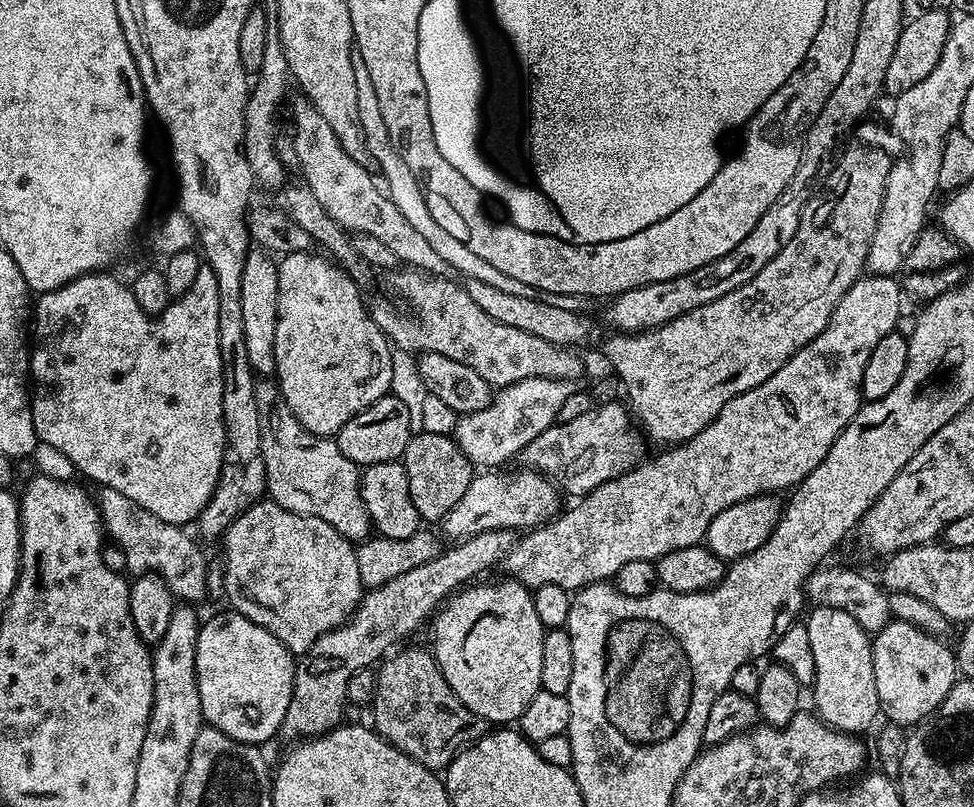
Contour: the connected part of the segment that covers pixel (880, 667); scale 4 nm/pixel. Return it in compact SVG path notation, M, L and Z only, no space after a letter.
M892 620L881 632L875 633L872 641L874 654L874 686L878 686L880 711L897 726L915 726L925 720L958 679L956 653L944 645L938 636L923 632L910 622Z

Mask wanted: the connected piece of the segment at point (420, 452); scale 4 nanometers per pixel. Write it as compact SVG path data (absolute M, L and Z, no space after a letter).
M420 431L410 438L406 446L402 463L406 470L406 482L410 482L410 499L414 502L414 510L418 510L421 521L443 521L470 486L474 475L474 465L462 454L452 436L430 434Z

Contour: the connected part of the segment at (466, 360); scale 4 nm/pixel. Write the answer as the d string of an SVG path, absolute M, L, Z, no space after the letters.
M407 266L393 271L391 276L393 294L401 296L412 307L412 316L392 304L384 304L374 319L397 349L413 354L444 354L455 362L470 366L497 389L522 382L522 378L581 379L580 360L572 353L575 351L571 347L558 348L542 338L526 334L526 330L518 330L518 326L502 326L494 322L494 318L470 298L463 283L456 281L455 284L455 279Z

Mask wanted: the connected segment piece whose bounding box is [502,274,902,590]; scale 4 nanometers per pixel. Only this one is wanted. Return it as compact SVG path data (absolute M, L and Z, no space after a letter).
M861 275L860 279L854 282L854 286L850 286L850 290L846 290L846 294L842 298L842 302L838 302L834 314L830 314L830 322L826 326L826 330L822 330L822 334L818 334L818 338L814 338L806 346L802 346L802 350L798 350L798 354L791 356L786 362L786 366L782 366L782 370L778 370L778 374L770 374L770 378L766 378L766 382L762 382L762 386L754 386L750 390L738 394L730 402L726 402L726 406L722 406L722 410L712 419L710 426L706 426L706 430L694 434L694 438L690 438L686 443L677 444L661 451L664 453L654 457L653 460L651 458L645 459L626 474L598 486L587 496L577 499L573 503L576 505L568 513L565 511L549 520L548 523L525 531L517 539L508 557L502 562L502 568L508 571L505 573L511 579L524 584L529 590L534 590L538 586L562 586L569 590L579 590L591 584L602 584L615 578L618 570L622 570L622 566L626 566L626 562L642 562L643 560L655 562L674 550L682 550L686 546L701 543L708 535L710 522L714 522L714 518L718 518L718 514L722 514L722 510L727 510L729 506L734 506L738 502L746 502L746 498L780 494L783 488L795 489L801 480L808 477L810 470L814 470L822 462L822 458L826 458L826 454L830 450L830 446L834 446L838 434L851 422L854 414L858 414L862 403L860 387L862 386L862 374L866 370L866 362L870 362L870 354L874 354L874 346L878 346L878 342L882 342L882 338L886 338L886 334L896 331L901 299L902 284L896 276Z

